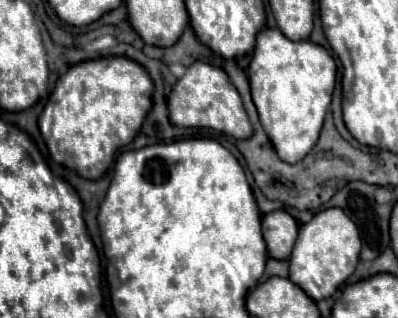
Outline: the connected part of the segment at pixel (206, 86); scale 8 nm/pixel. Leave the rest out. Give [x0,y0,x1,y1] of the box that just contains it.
[167,61,251,139]

